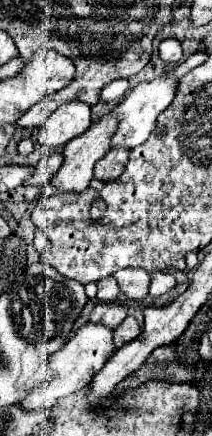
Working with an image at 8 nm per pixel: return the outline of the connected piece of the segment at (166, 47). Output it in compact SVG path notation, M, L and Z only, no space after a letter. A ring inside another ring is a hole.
M165 39L161 41L159 45L159 55L165 63L173 65L173 63L179 63L181 57L183 57L183 49L181 49L181 43L177 39Z

